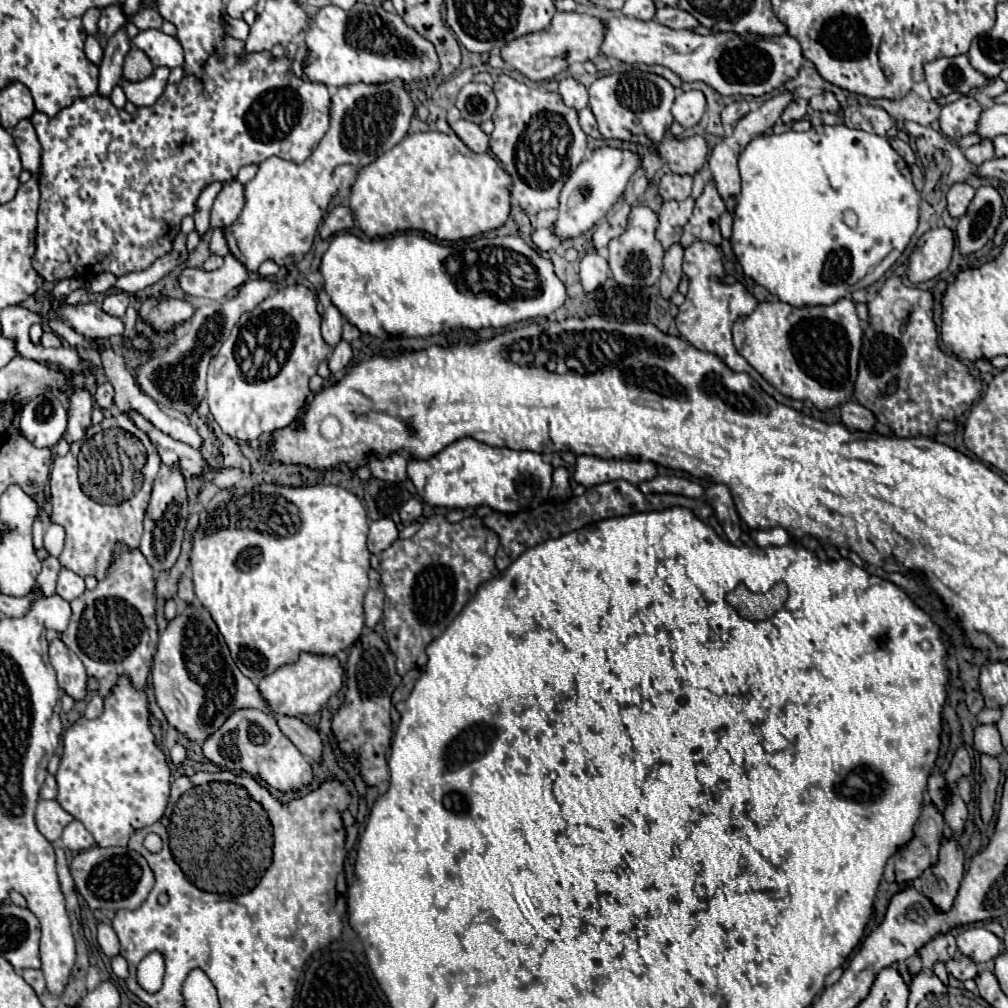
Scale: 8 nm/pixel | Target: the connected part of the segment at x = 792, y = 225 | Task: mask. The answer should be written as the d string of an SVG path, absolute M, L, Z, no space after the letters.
M818 125L812 127L806 133L796 133L796 131L788 131L782 135L770 133L770 135L762 135L756 137L748 143L748 147L742 151L740 155L740 175L742 175L742 191L734 209L734 225L732 225L732 251L738 259L738 263L744 269L744 275L754 279L758 285L766 287L772 295L776 295L780 301L802 307L802 305L832 305L834 301L852 295L852 287L866 283L870 285L872 281L876 281L878 277L874 275L874 267L878 267L884 261L884 271L904 253L904 249L908 247L916 227L918 227L918 205L920 205L920 195L912 185L912 175L910 175L910 167L906 165L906 161L890 147L888 139L880 137L880 135L870 135L864 133L860 129L850 129L846 125Z

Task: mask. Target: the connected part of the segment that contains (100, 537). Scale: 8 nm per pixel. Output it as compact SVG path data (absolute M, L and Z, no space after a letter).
M120 413L112 418L105 418L101 423L91 425L85 439L88 440L96 433L110 428L121 428L138 437L144 443L147 452L147 461L142 469L145 480L140 491L130 501L124 501L122 505L98 505L96 501L90 501L90 497L86 497L82 493L82 489L78 485L78 461L76 461L80 452L80 443L72 443L68 455L56 457L54 465L52 465L52 473L50 473L50 503L52 503L50 521L56 525L62 525L66 531L66 545L64 545L64 551L60 553L58 559L60 559L64 569L70 569L80 577L92 575L98 581L102 581L102 577L106 577L108 567L114 561L114 553L116 553L118 543L124 543L128 549L136 549L140 545L142 521L144 521L146 505L150 501L148 497L152 493L152 485L154 485L156 473L160 469L158 451L150 443L148 435L138 429L125 413Z

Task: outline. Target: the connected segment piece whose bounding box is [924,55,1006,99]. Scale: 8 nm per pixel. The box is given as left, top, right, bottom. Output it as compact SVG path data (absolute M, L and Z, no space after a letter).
M966 55L928 61L924 65L924 73L934 99L940 99L952 91L962 91L966 95L972 87L980 87L980 91L988 97L996 97L1006 91L1006 83L1002 79L994 79L994 83L988 83L988 79L970 65Z

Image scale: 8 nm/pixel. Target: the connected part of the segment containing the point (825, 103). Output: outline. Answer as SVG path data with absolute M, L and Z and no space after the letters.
M824 93L824 95L816 95L810 99L810 107L818 109L818 111L830 111L830 113L838 113L840 111L840 103L834 97L834 93Z

